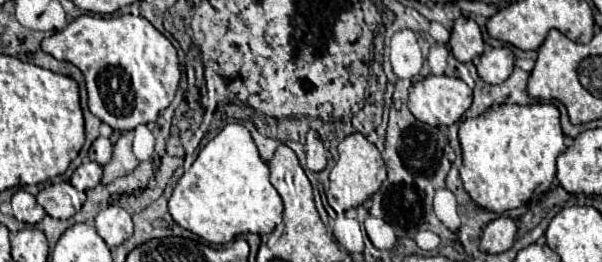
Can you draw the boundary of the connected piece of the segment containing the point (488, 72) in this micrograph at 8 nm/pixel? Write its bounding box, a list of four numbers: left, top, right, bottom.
[476,46,514,84]

